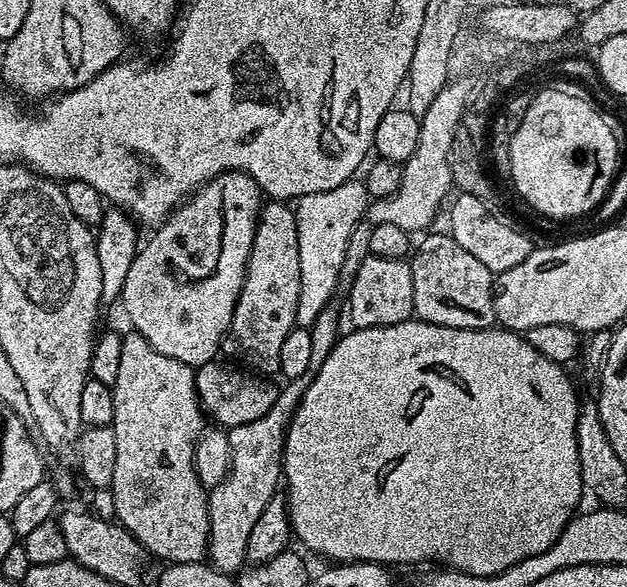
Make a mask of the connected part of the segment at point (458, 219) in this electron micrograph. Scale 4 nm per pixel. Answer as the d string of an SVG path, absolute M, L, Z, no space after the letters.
M460 193L451 198L451 205L452 210L448 213L448 226L446 226L447 232L458 243L458 247L470 251L470 255L474 255L474 259L479 259L493 275L510 271L510 267L518 267L522 259L531 255L534 242L522 230L507 225L500 217L495 217L482 199L469 193Z

